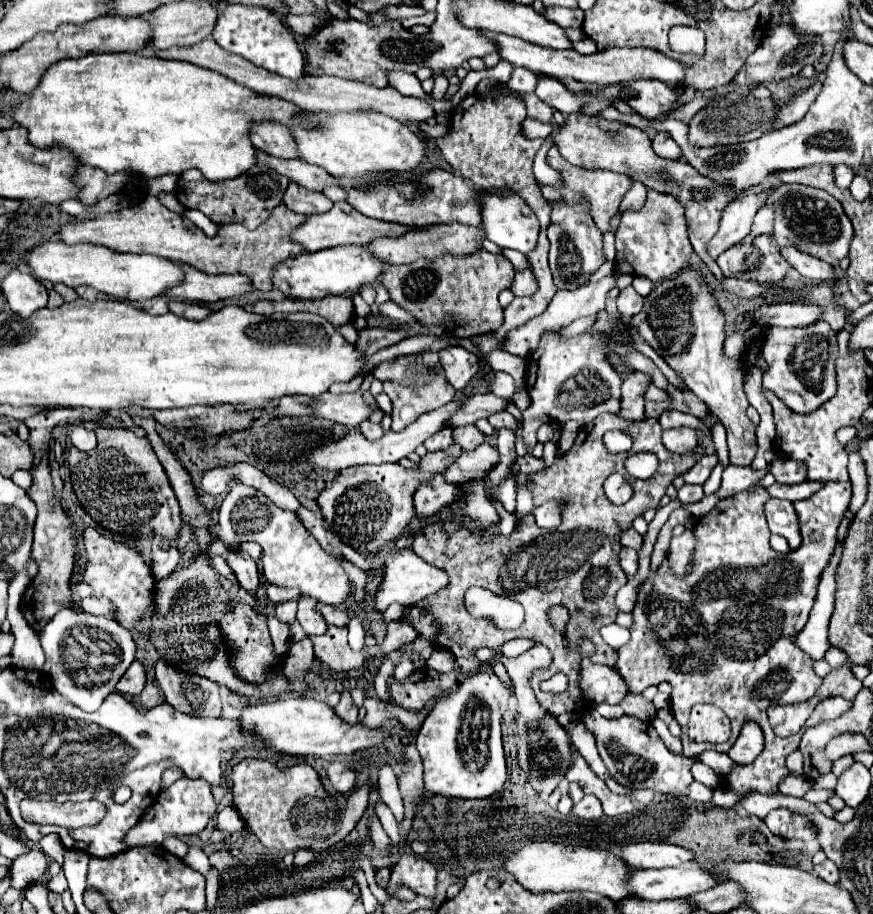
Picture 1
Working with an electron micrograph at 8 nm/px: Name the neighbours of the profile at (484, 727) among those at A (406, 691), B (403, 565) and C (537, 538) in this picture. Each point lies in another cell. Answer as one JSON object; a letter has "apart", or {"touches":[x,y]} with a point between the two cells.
{"A":{"touches":[449,690]},"B":"apart","C":{"touches":[472,671]}}

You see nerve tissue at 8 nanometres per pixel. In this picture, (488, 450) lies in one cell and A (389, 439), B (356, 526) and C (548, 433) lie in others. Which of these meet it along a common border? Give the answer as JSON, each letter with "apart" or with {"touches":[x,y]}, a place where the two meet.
{"A":"apart","B":{"touches":[452,463]},"C":"apart"}

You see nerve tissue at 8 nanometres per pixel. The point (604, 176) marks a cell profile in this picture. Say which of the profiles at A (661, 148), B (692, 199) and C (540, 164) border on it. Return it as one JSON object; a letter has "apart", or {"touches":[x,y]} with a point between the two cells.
{"A":"apart","B":{"touches":[589,169]},"C":{"touches":[553,169]}}

